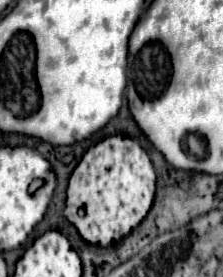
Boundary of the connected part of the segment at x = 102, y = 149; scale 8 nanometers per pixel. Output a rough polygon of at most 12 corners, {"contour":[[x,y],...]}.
{"contour":[[125,135],[71,173],[65,217],[93,245],[147,215],[156,173]]}

